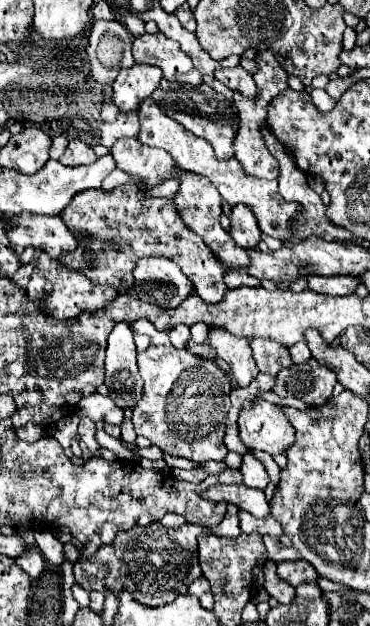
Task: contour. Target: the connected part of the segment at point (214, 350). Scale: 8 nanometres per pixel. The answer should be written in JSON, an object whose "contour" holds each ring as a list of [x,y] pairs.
{"contour":[[[211,331],[207,343],[211,345],[211,357],[221,357],[229,363],[233,379],[239,387],[247,387],[259,373],[247,339],[229,335],[227,331]]]}

